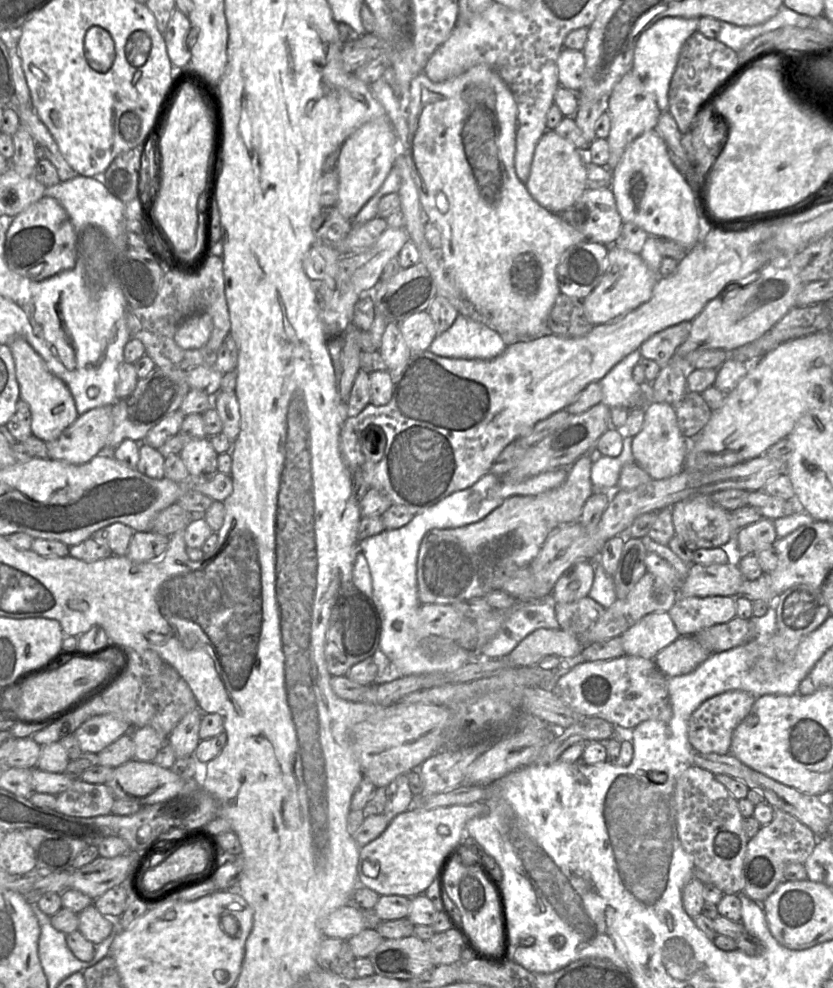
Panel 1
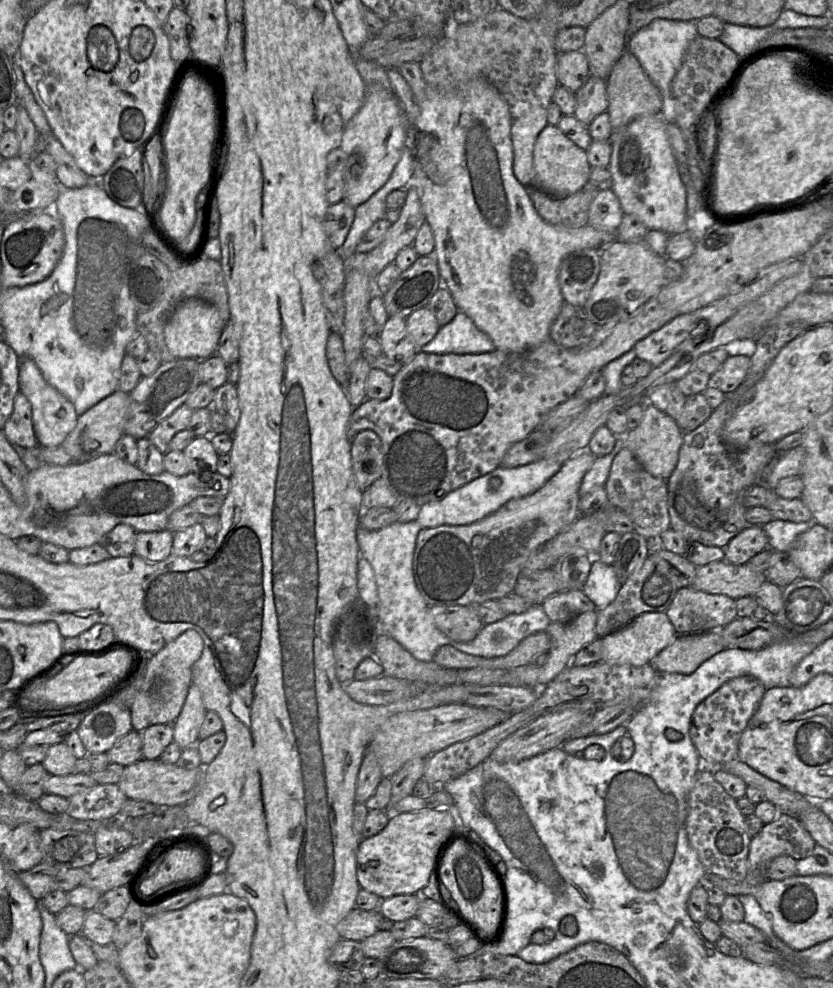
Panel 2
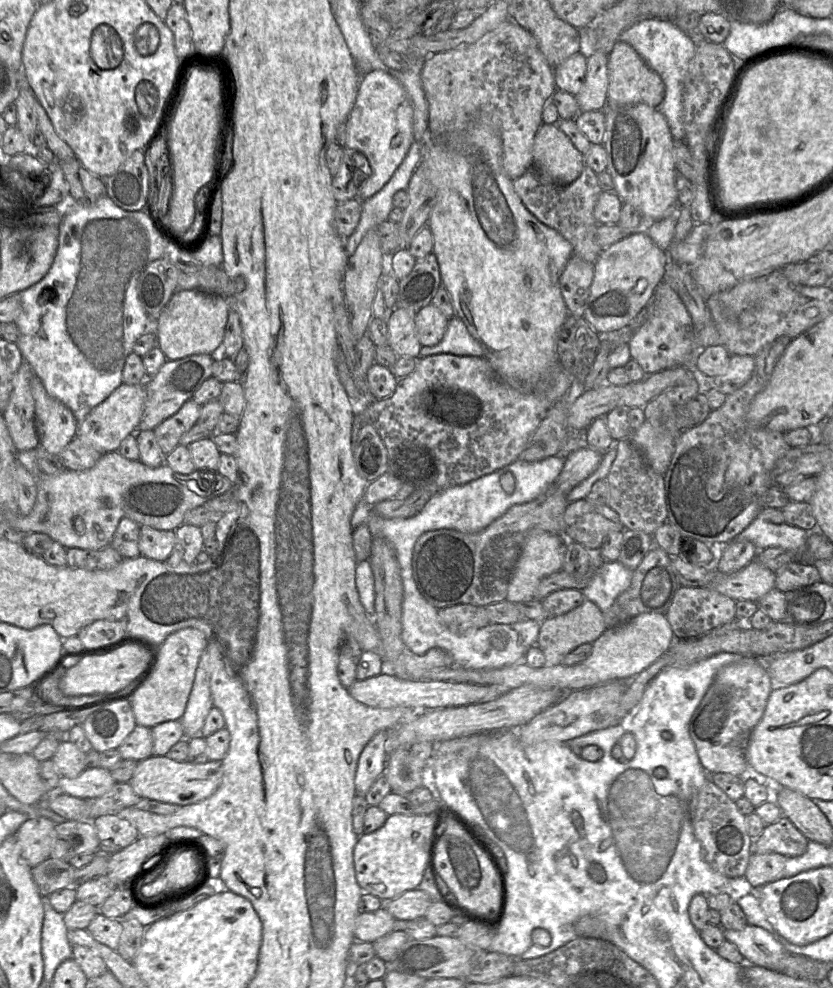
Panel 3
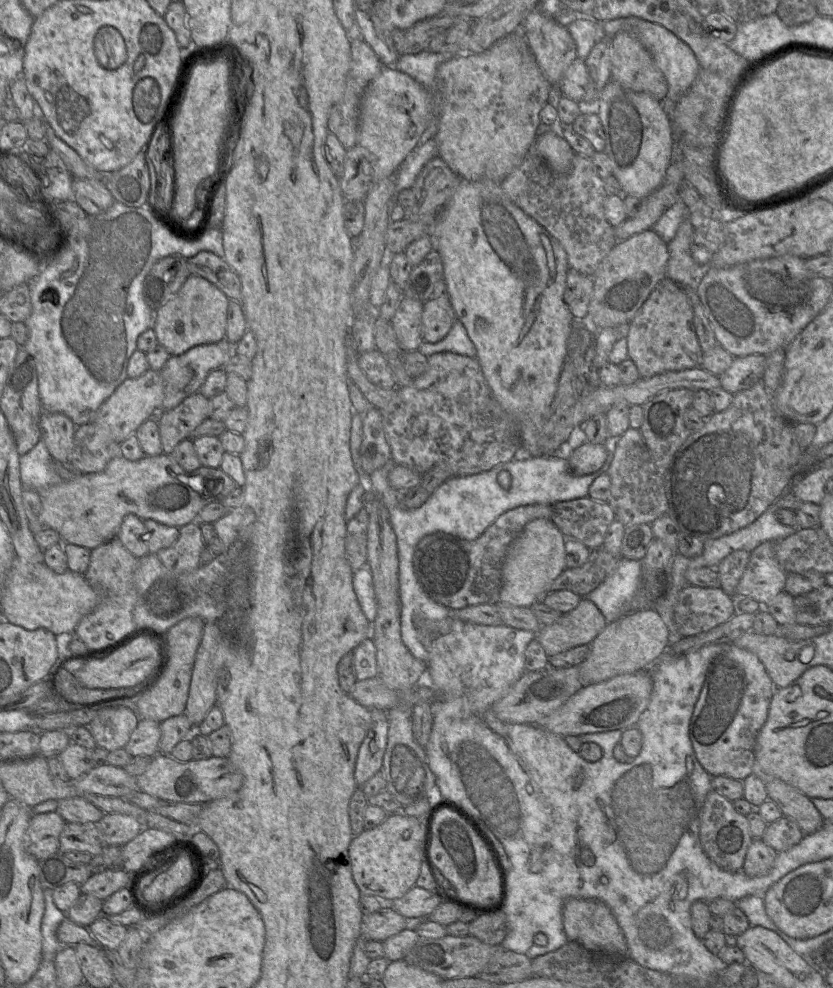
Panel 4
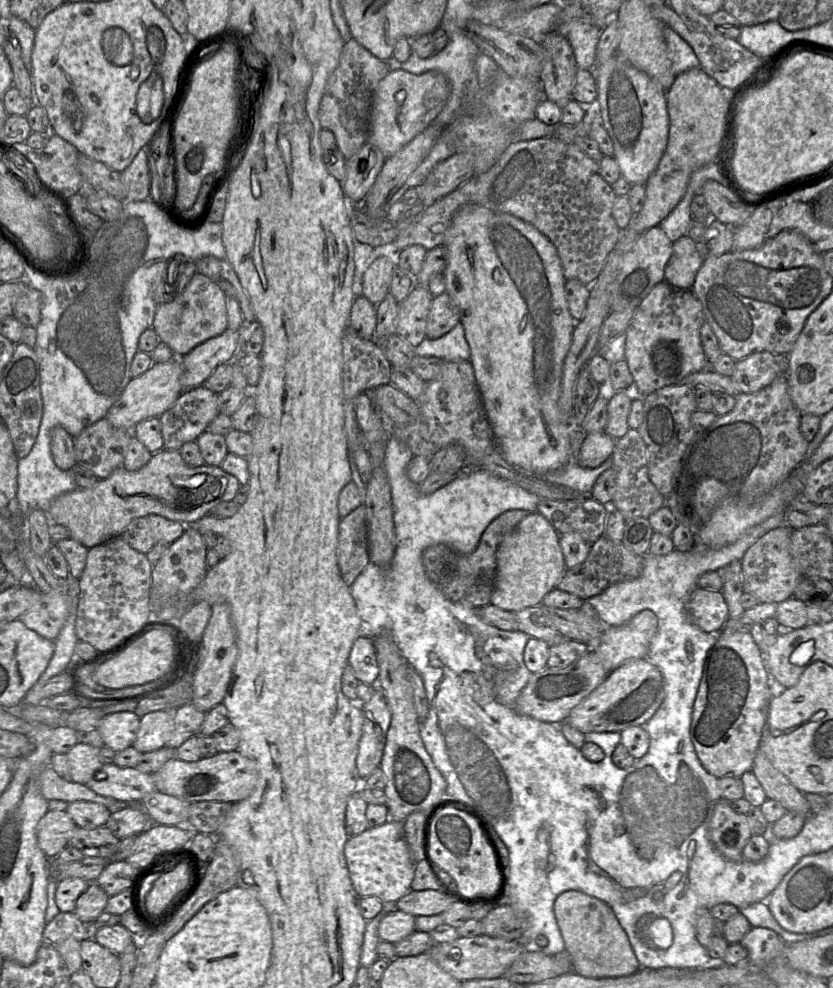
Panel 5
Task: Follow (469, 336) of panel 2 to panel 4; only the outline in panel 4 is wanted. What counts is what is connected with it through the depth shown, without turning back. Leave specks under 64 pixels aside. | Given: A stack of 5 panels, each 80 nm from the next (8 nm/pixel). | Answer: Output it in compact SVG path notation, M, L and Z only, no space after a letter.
M459 320L454 322L448 334L441 341L436 343L423 341L418 351L426 357L441 352L453 352L468 357L476 357L476 347Z

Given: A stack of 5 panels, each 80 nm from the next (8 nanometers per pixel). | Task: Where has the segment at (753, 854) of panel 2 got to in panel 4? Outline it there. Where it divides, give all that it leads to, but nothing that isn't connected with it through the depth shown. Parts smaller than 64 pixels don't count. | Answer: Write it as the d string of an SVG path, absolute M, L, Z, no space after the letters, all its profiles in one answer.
M782 816L767 825L761 839L776 852L782 852L797 845L803 837L804 833L799 826L790 818Z

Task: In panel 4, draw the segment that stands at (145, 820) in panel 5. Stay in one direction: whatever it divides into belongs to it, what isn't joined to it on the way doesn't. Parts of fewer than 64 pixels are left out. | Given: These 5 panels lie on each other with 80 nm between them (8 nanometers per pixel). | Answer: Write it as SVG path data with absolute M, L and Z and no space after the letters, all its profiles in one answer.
M105 813L96 824L109 846L124 846L143 830L135 818L120 813Z

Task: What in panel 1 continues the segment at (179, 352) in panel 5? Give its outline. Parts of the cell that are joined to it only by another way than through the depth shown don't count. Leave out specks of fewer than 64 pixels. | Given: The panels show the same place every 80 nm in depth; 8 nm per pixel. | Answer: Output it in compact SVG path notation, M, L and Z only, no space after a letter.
M197 313L178 326L174 340L183 349L199 349L210 339L213 320L208 313Z

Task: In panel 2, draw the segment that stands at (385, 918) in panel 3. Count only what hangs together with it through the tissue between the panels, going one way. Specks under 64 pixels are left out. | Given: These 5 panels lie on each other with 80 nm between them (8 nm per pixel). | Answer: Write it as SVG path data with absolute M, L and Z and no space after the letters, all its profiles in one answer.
M355 907L337 925L341 939L363 941L382 929L385 918L377 910L365 911Z

